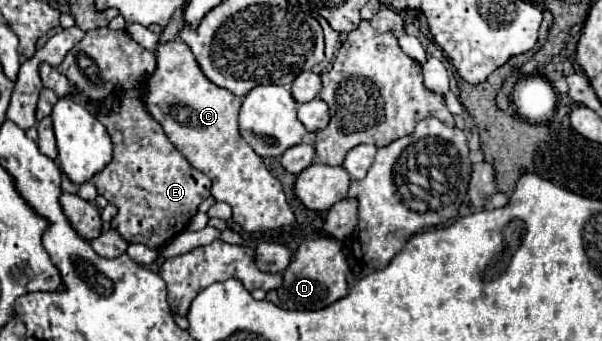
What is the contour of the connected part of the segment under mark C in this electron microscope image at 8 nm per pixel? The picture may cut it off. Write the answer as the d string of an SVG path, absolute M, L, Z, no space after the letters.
M168 42L158 46L156 50L156 70L144 80L144 106L148 114L164 128L164 134L170 142L186 156L186 160L200 172L204 172L212 180L210 196L216 202L226 202L232 206L232 218L246 232L264 232L272 228L280 228L294 222L294 212L286 202L282 184L268 172L264 160L242 140L238 134L238 110L242 100L230 94L224 88L212 84L200 70L194 60L194 54L184 42Z

